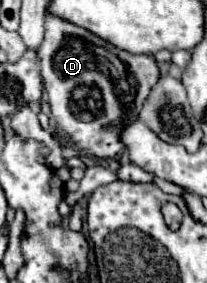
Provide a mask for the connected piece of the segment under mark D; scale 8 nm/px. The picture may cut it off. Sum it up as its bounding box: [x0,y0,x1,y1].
[37,16,159,158]

